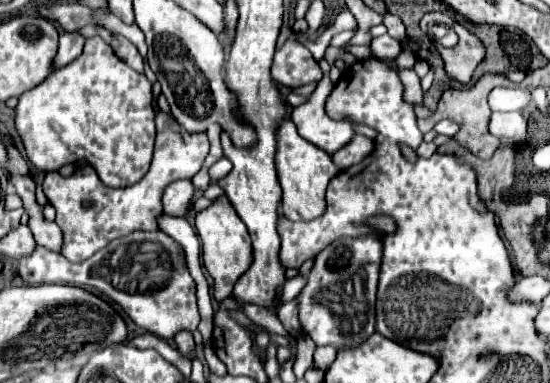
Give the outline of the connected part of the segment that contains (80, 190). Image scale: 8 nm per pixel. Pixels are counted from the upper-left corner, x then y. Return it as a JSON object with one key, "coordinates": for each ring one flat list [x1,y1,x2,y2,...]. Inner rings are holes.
{"coordinates":[[160,111,156,115,156,143,152,165,138,183,128,187,106,187,96,175,94,167,88,163,80,165,70,177,62,177,56,171,46,173,42,187,48,197,48,203,56,209,56,225,62,229,64,235,60,253,72,263,82,263,98,249,106,247,112,239,124,237,138,229,158,229,156,217,162,213,160,195,164,187,178,179,192,179,202,167,206,155,206,133,178,133,176,119],[86,203,90,203,90,207,86,207]]}

